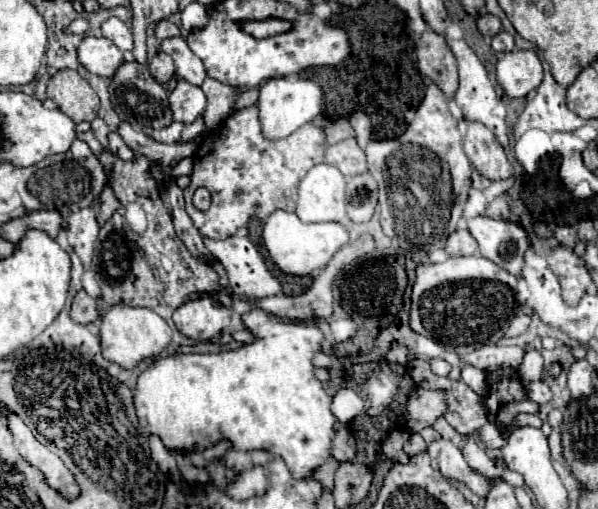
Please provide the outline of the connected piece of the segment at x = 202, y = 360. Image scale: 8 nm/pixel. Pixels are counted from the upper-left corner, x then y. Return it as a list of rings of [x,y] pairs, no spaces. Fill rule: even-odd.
[[[254,308],[244,314],[244,324],[258,336],[256,342],[220,354],[174,354],[152,362],[136,382],[134,406],[144,434],[156,434],[166,448],[200,452],[220,440],[230,440],[236,450],[266,450],[282,456],[294,478],[312,476],[312,470],[330,456],[336,418],[330,412],[332,398],[314,376],[312,356],[322,348],[324,334],[310,322],[284,322]]]

